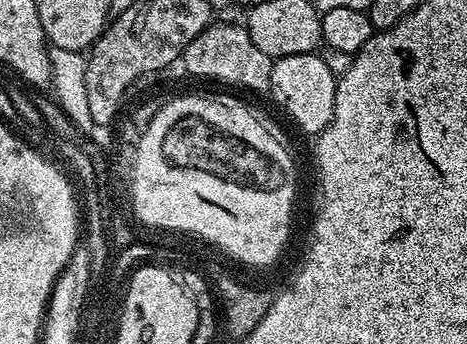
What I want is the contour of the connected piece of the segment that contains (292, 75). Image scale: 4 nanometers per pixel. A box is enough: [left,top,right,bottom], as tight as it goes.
[270,52,337,135]

